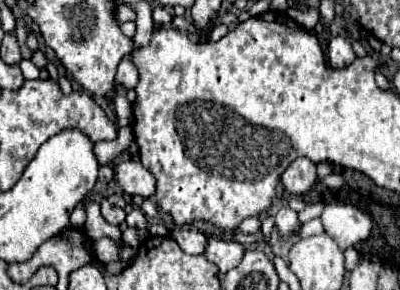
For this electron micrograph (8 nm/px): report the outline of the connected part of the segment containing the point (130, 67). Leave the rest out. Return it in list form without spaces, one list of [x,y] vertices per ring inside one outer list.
[[[125,56],[117,68],[117,76],[115,76],[115,86],[117,84],[123,84],[127,90],[129,88],[135,88],[139,82],[139,72],[137,72],[137,66],[133,64],[131,56]]]

